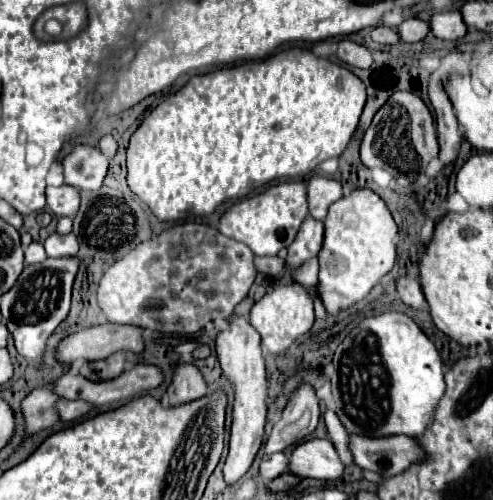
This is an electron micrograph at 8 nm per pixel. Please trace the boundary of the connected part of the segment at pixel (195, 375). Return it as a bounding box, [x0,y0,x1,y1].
[167,364,207,406]

